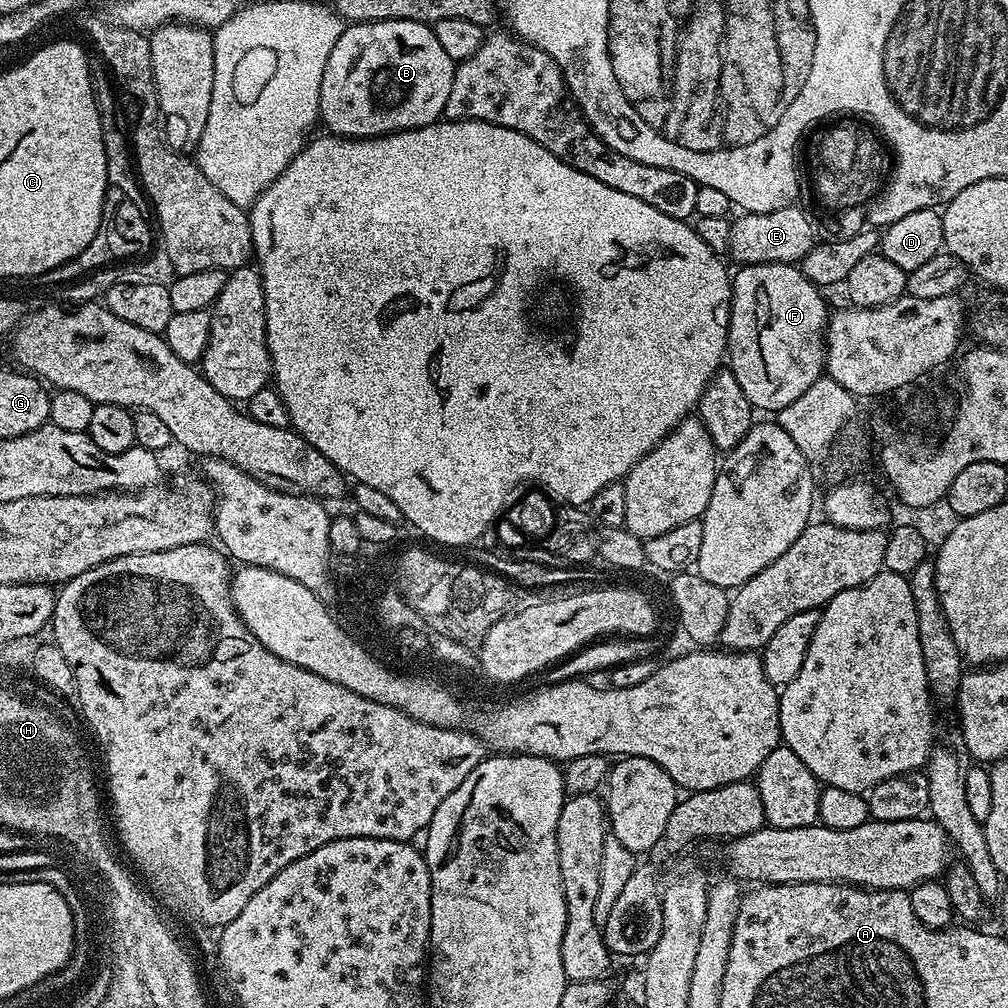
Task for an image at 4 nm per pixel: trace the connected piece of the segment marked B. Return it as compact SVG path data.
M375 20L369 24L349 23L345 27L342 38L334 42L334 50L330 50L330 58L326 62L326 70L322 74L322 90L320 91L319 119L325 124L327 131L334 136L349 138L363 138L365 136L384 136L388 132L409 132L412 128L421 128L427 124L434 124L444 115L446 98L450 98L450 85L454 82L457 61L451 60L442 50L435 31L429 25L413 20Z

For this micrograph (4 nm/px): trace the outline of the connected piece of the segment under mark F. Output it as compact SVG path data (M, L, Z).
M745 264L739 269L740 273L731 277L732 282L732 311L728 314L728 350L726 353L727 363L732 369L734 378L738 378L738 386L746 393L746 398L751 402L753 409L769 414L775 414L790 406L794 398L801 396L808 387L814 386L814 382L825 371L824 367L824 333L828 325L830 308L824 305L825 293L816 287L806 274L800 271L799 267L794 264Z

